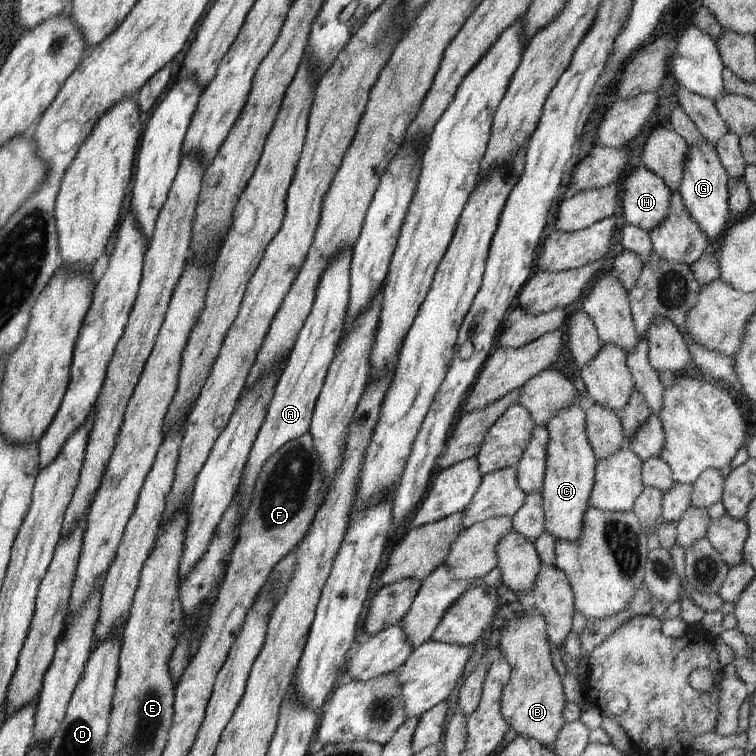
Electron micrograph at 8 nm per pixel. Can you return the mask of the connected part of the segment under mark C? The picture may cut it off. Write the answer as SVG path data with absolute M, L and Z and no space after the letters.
M578 395L578 401L560 410L545 425L546 431L549 433L549 442L546 448L546 469L541 491L545 515L543 526L545 531L552 534L557 541L561 539L574 541L581 536L584 514L590 507L589 497L595 482L597 459L587 438L585 412L579 404L580 399L581 397Z

